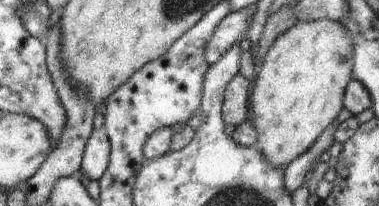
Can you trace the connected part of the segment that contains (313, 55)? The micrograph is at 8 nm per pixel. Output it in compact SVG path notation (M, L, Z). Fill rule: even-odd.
M298 21L273 42L252 82L250 120L257 130L257 147L273 167L284 167L304 154L342 110L346 85L353 79L353 40L340 21Z

